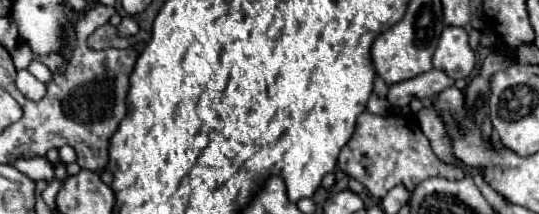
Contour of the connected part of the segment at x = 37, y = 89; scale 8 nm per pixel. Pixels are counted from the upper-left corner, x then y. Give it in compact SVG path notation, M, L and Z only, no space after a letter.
M28 70L18 72L16 86L28 100L42 100L42 96L46 96L46 86L42 82L38 82Z

